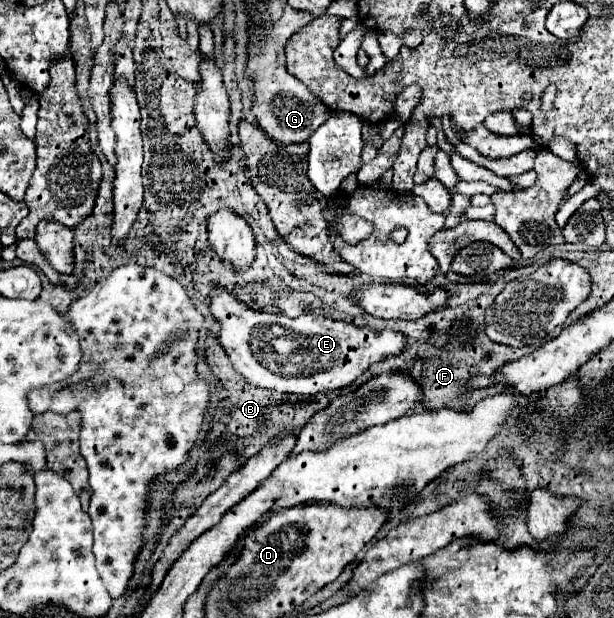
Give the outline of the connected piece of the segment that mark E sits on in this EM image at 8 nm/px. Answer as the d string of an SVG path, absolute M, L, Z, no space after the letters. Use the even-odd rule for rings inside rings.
M215 286L211 290L211 314L221 324L219 330L219 344L225 348L227 356L231 358L233 368L245 376L245 380L253 386L277 390L277 392L289 392L289 394L319 394L319 392L333 392L351 386L367 368L373 364L399 356L407 348L407 340L401 332L383 328L357 328L355 324L337 322L325 316L317 314L303 314L299 318L287 318L271 312L257 312L247 308L243 302L237 300L237 296L227 294L223 288Z

